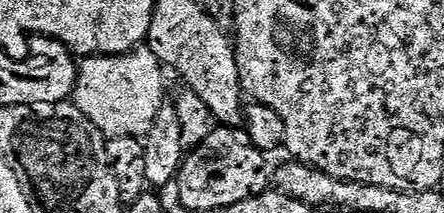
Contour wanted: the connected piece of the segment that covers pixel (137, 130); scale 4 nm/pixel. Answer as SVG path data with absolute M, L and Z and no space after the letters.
M147 47L120 56L114 63L111 69L86 79L85 89L91 94L80 101L79 107L87 116L93 117L98 131L105 135L104 138L148 136L158 109L165 103L164 68Z

